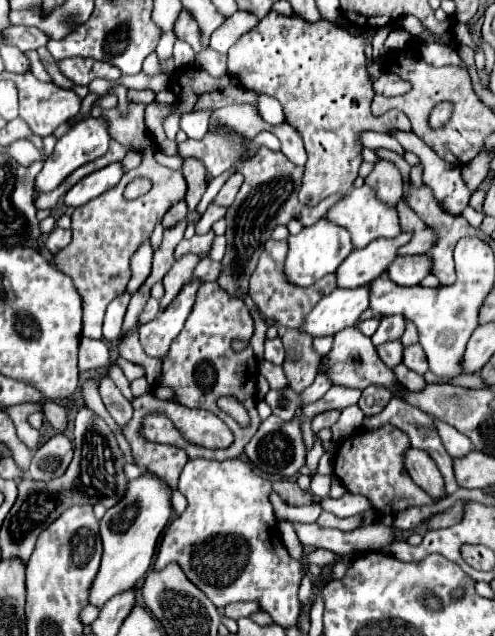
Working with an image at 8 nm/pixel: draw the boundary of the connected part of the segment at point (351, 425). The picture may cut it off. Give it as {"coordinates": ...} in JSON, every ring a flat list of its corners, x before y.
{"coordinates":[[357,404,347,406,347,408,341,412,341,416,339,416,337,426,331,428,333,442,341,442,341,440,345,440,347,436,351,436,353,432,357,432,357,430,361,428,361,424,363,424,363,418,365,418,365,414,363,414,363,410,361,410]]}

